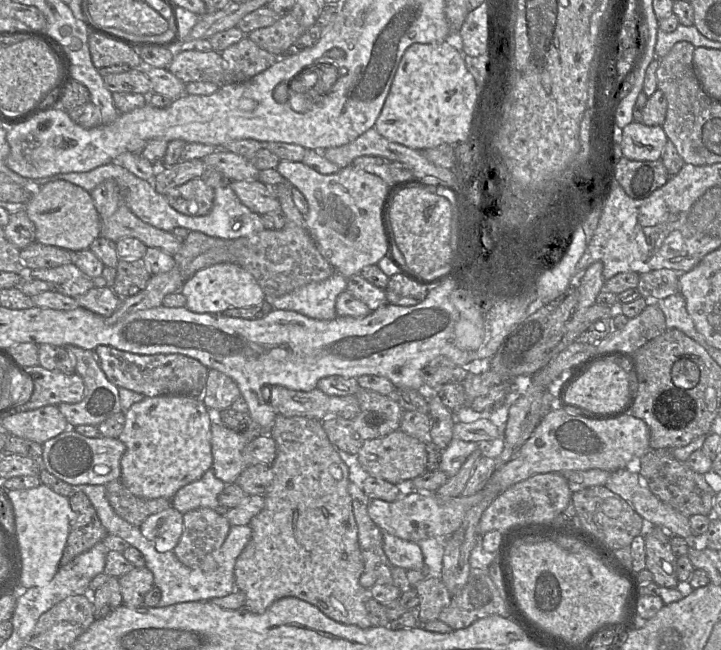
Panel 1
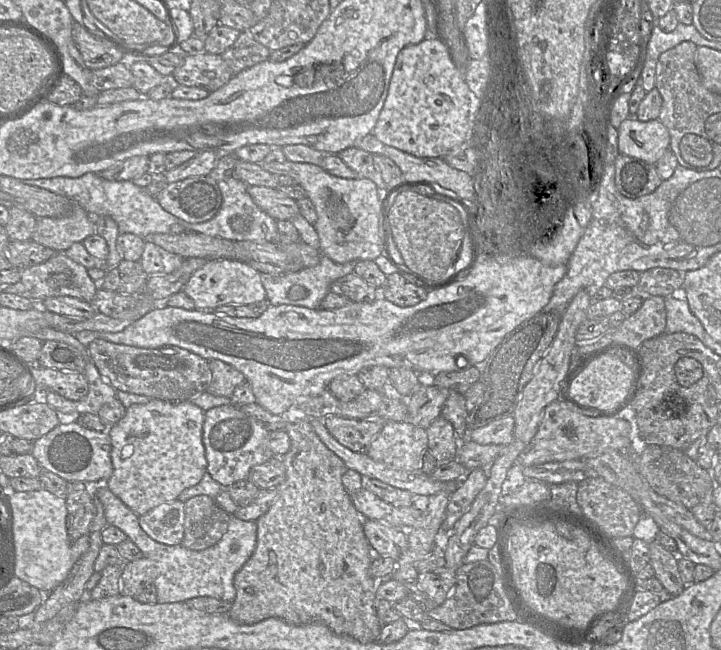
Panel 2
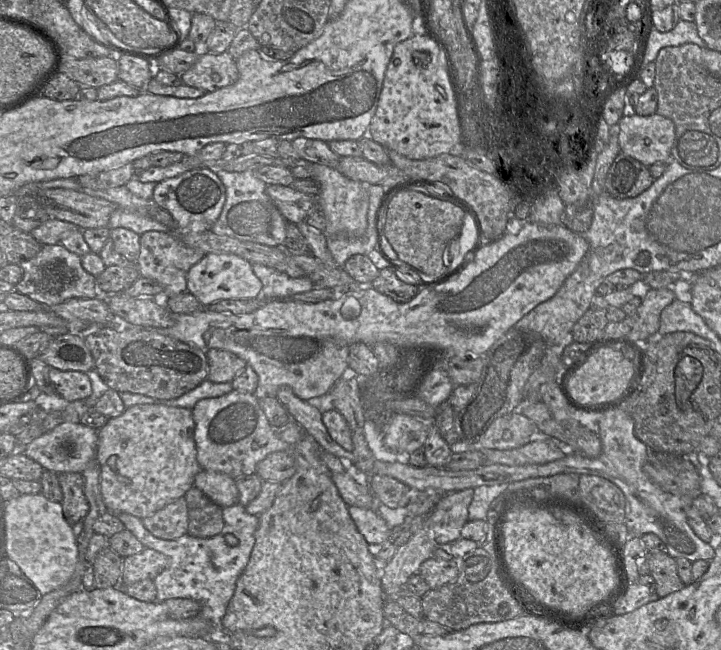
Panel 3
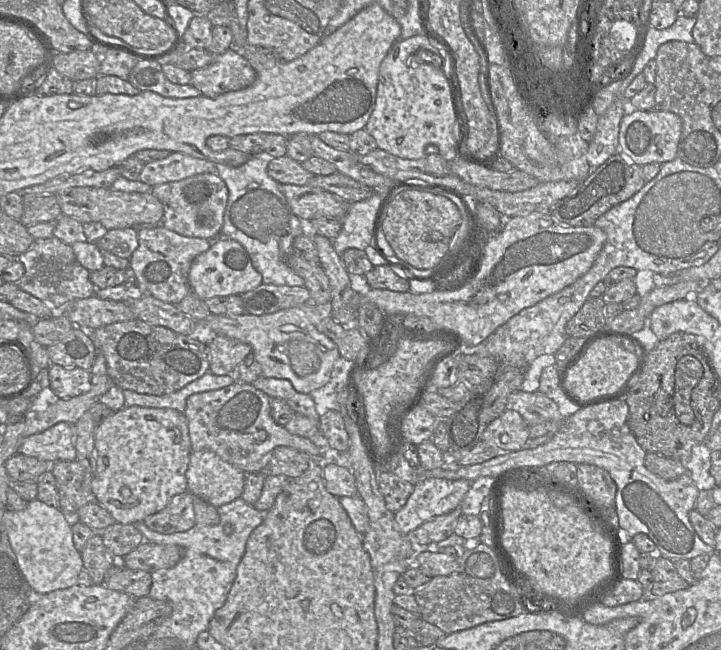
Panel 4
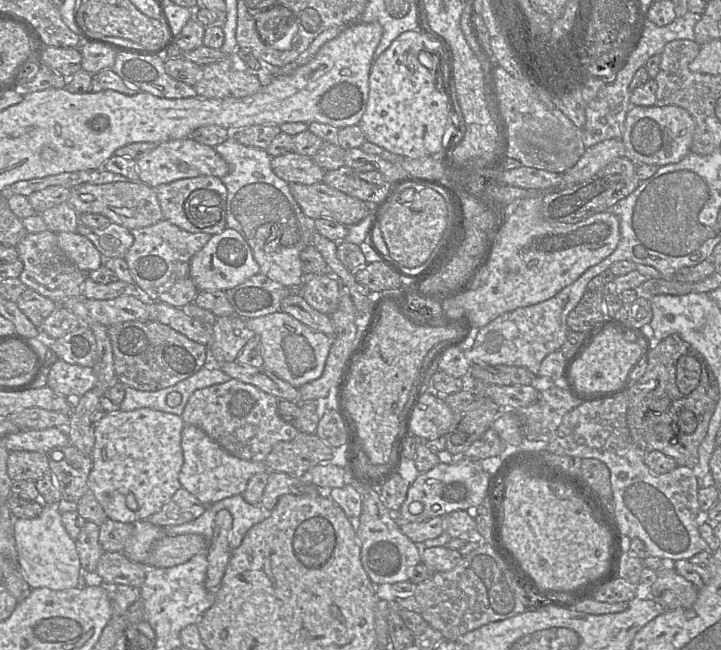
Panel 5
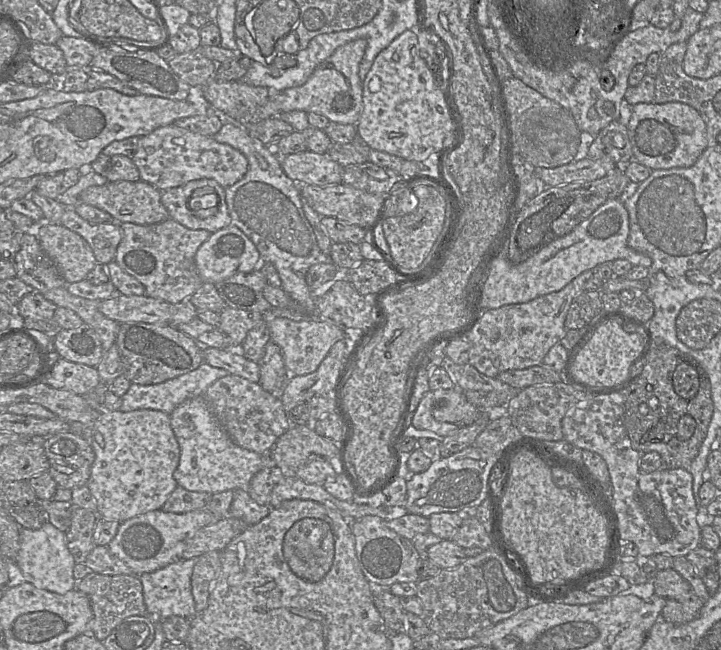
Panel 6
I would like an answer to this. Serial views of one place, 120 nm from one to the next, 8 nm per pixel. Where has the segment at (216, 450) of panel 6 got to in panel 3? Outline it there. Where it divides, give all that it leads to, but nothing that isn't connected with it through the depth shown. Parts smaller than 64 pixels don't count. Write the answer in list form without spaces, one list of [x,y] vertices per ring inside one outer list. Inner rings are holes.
[[[201,469],[194,477],[193,487],[201,490],[221,508],[238,503],[236,480],[224,473]]]

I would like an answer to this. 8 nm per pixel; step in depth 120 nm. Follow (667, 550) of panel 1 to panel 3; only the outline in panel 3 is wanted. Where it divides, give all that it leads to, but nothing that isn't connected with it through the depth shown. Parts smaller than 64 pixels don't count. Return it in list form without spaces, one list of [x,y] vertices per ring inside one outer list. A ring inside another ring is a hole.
[[[650,550],[650,575],[656,582],[656,594],[662,598],[686,585],[678,575],[676,559],[665,551]]]

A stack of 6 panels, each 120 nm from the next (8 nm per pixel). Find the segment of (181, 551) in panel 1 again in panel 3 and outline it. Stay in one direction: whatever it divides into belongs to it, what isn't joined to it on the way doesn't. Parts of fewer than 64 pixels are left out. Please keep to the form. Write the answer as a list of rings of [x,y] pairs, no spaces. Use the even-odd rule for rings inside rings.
[[[196,487],[190,488],[184,498],[188,510],[188,534],[198,538],[210,538],[222,532],[223,508]]]

